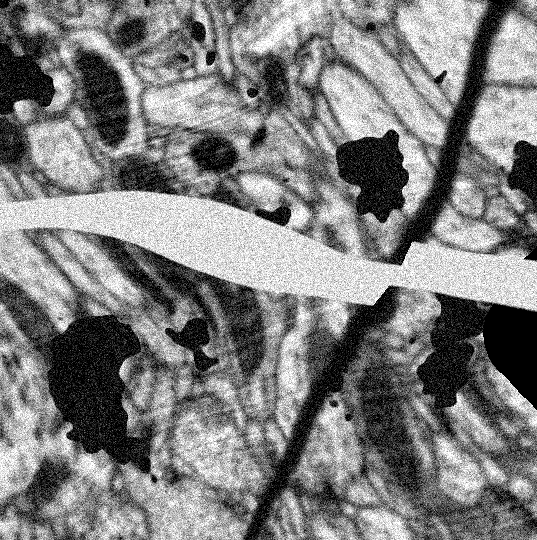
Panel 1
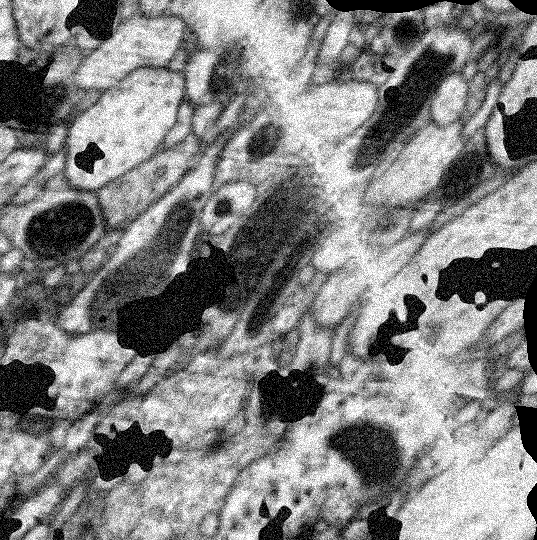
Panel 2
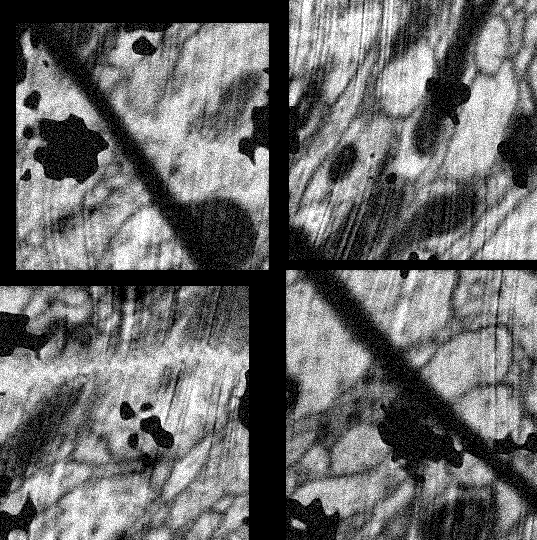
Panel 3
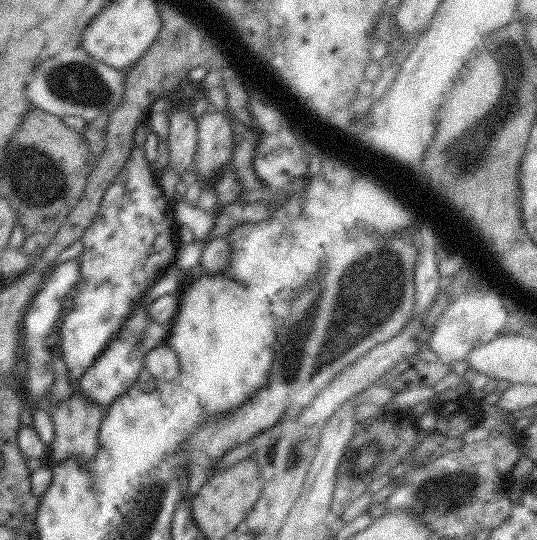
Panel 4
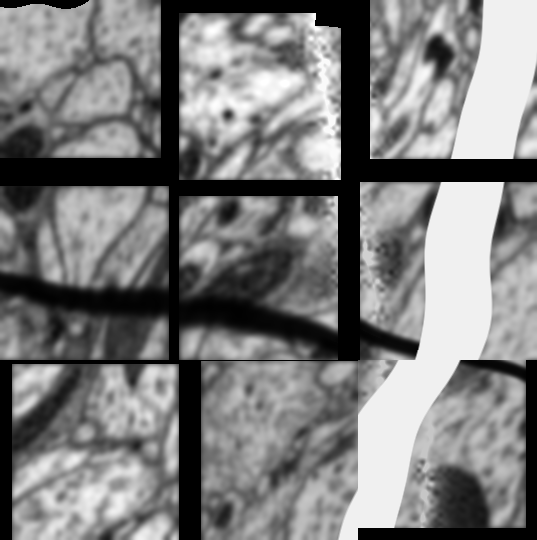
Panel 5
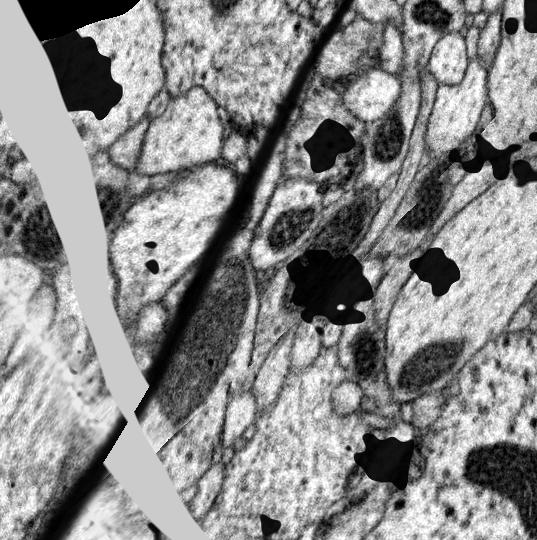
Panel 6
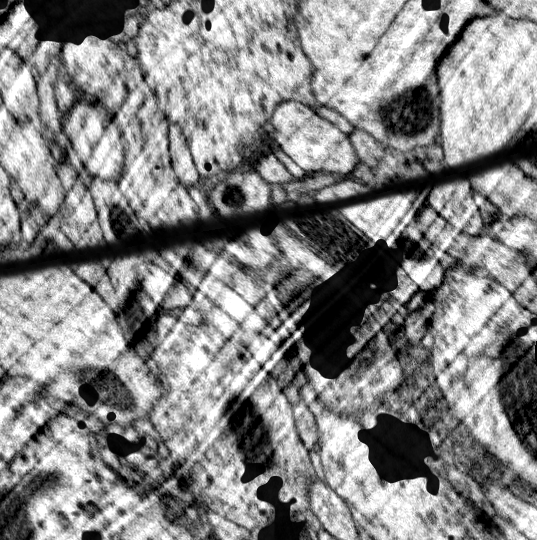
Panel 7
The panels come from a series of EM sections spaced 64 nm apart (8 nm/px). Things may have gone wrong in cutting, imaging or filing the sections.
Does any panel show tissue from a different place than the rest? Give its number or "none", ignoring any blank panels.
4

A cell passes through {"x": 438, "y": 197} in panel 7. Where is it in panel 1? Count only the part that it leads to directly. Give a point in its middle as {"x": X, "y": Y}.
{"x": 465, "y": 194}

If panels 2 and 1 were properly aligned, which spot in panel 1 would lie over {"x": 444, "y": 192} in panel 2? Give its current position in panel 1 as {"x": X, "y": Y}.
{"x": 15, "y": 155}

